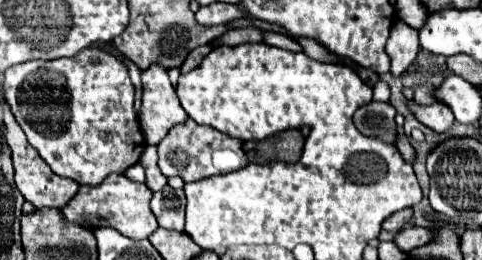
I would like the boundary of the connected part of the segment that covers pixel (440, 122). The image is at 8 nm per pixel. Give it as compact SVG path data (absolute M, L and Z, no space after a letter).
M411 101L411 111L417 115L417 119L427 125L429 129L437 131L437 133L445 133L455 117L451 115L451 109L445 105L445 103L431 103L431 105L417 105Z

